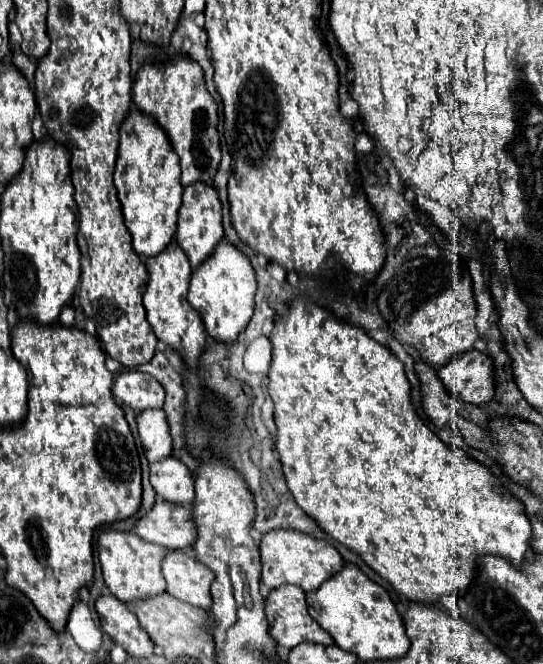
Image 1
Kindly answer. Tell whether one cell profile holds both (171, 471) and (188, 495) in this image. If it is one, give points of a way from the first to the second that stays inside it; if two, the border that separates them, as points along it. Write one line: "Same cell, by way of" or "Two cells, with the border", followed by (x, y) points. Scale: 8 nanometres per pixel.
Same cell, by way of (184, 488)

